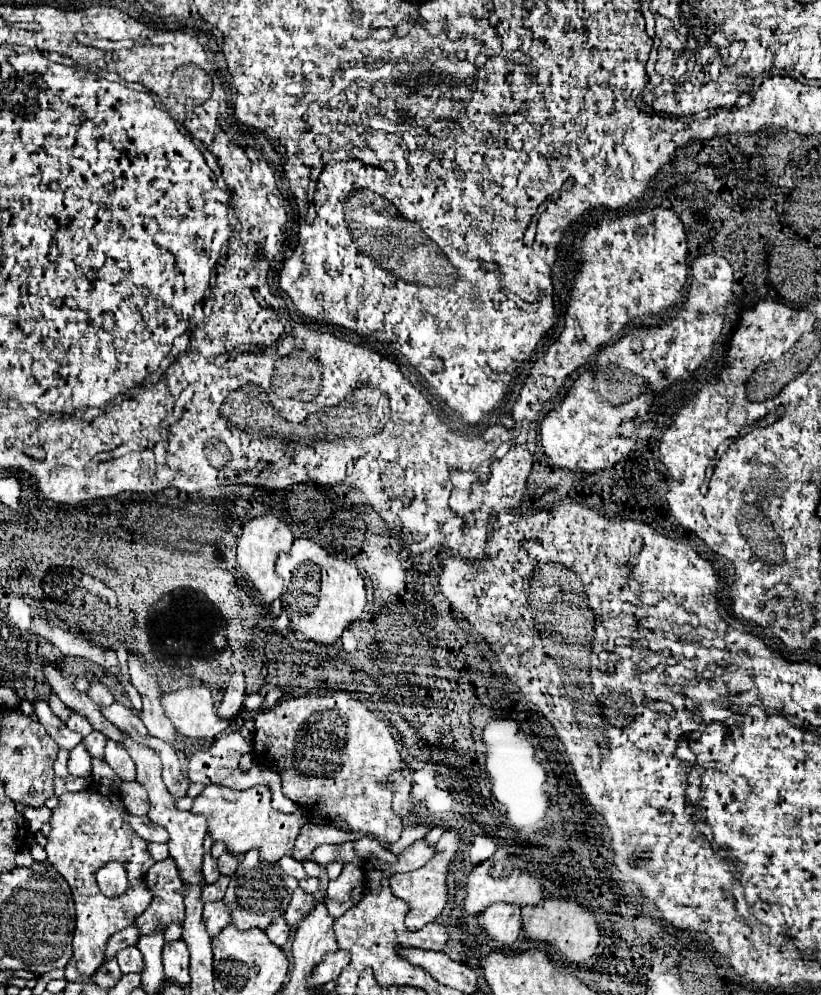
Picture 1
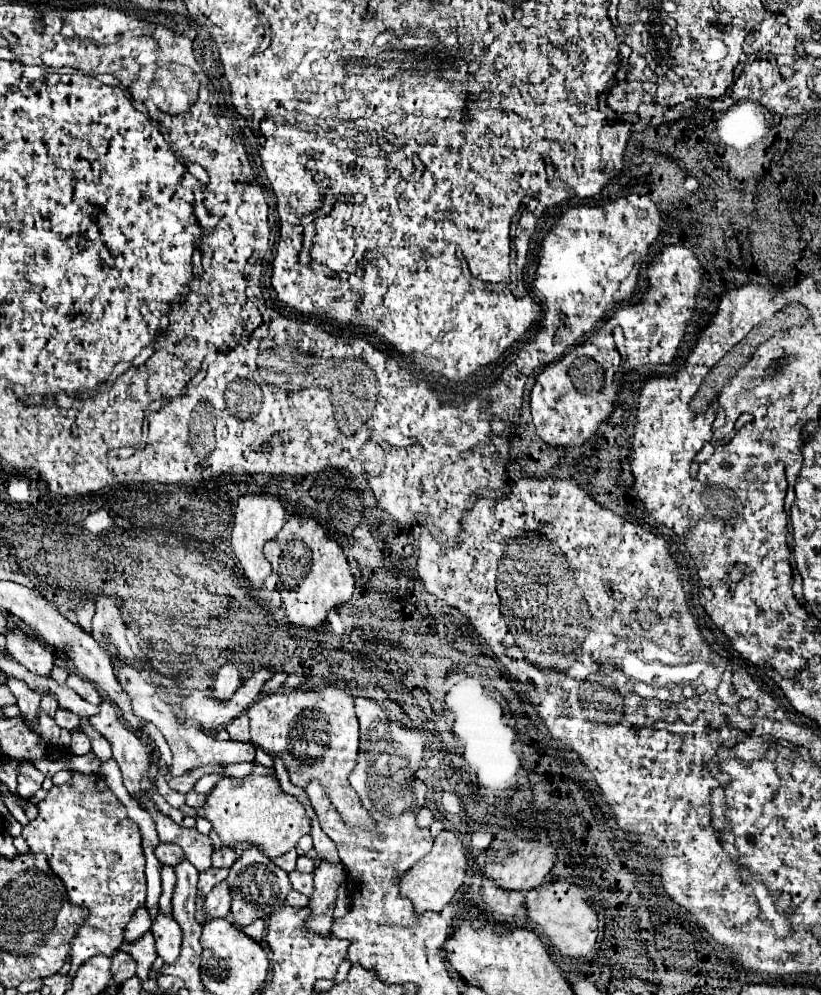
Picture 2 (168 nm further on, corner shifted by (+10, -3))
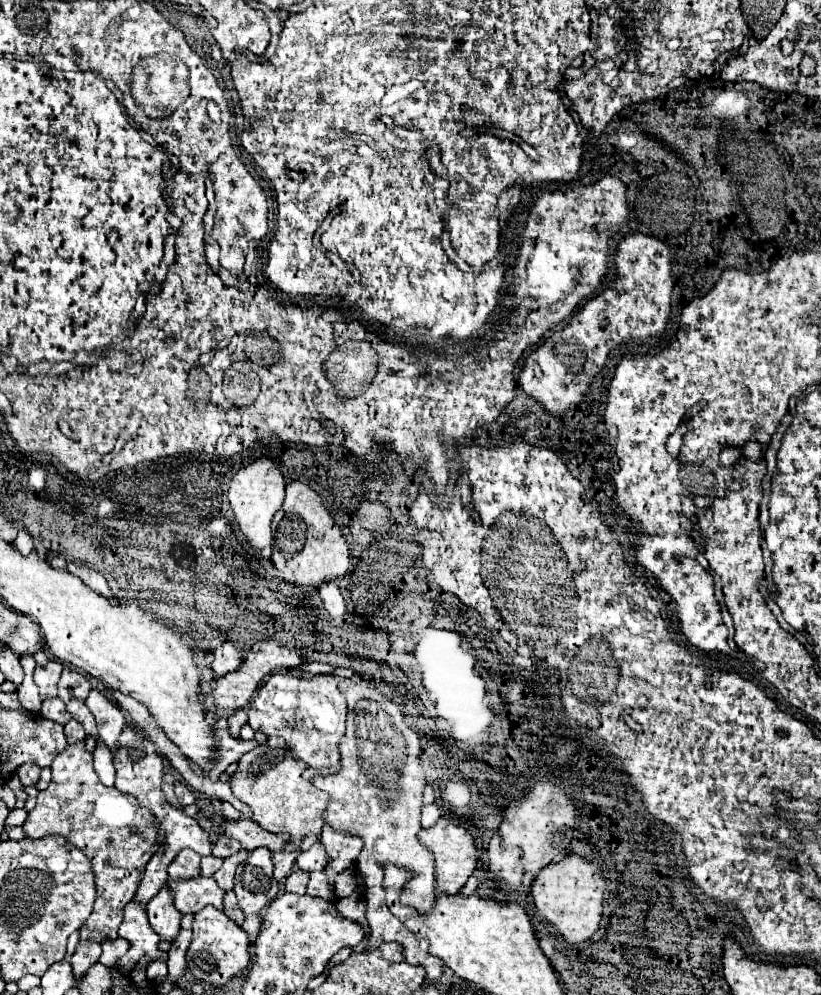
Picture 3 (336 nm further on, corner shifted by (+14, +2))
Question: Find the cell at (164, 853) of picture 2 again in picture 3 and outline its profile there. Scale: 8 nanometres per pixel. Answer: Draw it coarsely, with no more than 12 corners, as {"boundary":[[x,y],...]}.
{"boundary":[[189,848],[175,856],[169,880],[199,878],[201,856]]}

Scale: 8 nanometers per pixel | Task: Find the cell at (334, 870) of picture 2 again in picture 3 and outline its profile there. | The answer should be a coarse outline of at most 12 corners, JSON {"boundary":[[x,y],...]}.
{"boundary":[[323,826],[319,838],[329,852],[325,874],[351,868],[363,840],[349,830]]}

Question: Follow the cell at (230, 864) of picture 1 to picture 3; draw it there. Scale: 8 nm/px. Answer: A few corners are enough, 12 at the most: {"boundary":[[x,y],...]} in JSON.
{"boundary":[[225,836],[213,844],[213,854],[229,858],[241,850],[237,840]]}

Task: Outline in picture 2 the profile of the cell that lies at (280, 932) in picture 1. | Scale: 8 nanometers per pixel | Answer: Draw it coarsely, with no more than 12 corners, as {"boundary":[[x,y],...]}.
{"boundary":[[265,919],[241,927],[255,941],[263,941]]}

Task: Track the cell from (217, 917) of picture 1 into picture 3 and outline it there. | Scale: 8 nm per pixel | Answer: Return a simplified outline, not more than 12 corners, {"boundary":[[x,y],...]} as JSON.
{"boundary":[[247,850],[229,856],[215,872],[221,890],[233,888],[235,870],[247,858]]}

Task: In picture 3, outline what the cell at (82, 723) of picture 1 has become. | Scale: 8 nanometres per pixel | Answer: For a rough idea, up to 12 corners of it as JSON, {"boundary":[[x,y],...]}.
{"boundary":[[59,698],[43,700],[41,714],[49,720],[65,724],[71,714]]}

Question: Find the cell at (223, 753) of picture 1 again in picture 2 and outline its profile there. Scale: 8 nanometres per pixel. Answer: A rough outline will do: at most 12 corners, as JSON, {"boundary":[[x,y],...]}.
{"boundary":[[225,765],[195,767],[181,777],[171,777],[169,787],[189,793],[197,779],[211,773],[223,775]]}

